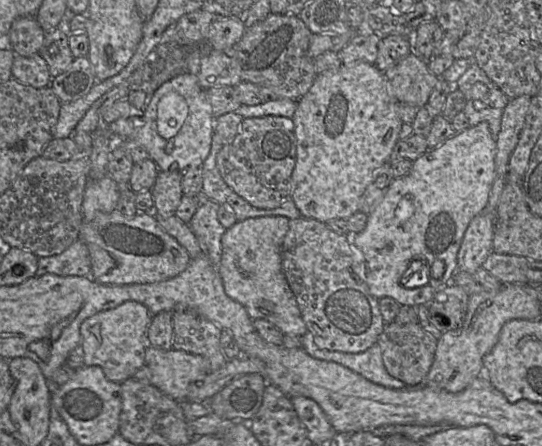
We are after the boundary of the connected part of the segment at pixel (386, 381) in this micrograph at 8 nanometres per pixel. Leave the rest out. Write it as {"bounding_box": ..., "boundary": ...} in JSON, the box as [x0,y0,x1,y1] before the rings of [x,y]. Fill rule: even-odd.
{"bounding_box":[301,331,407,389],"boundary":[[[307,331],[301,338],[303,349],[313,358],[338,363],[366,378],[367,380],[391,389],[402,389],[407,385],[392,377],[386,370],[382,351],[378,343],[360,353],[343,353],[320,349],[313,335]]]}

